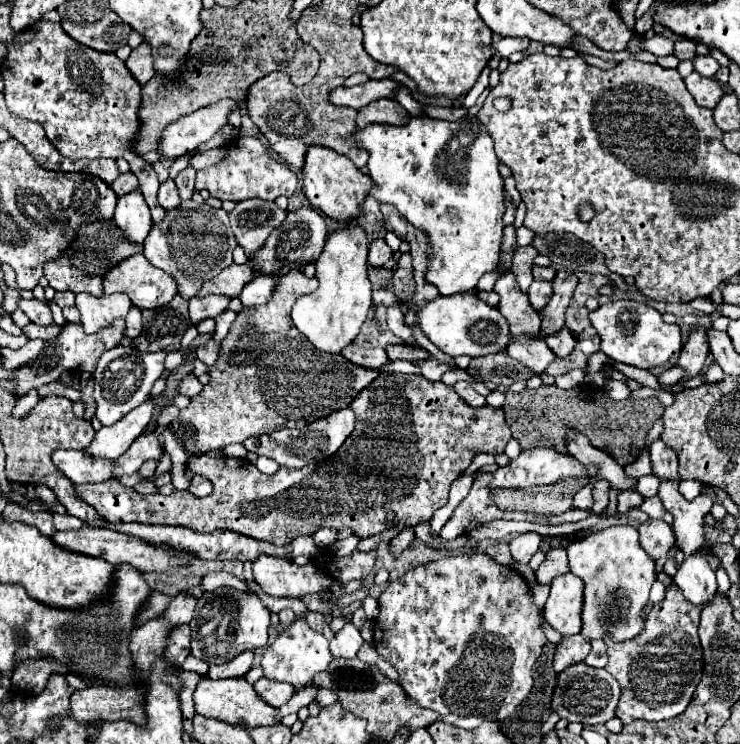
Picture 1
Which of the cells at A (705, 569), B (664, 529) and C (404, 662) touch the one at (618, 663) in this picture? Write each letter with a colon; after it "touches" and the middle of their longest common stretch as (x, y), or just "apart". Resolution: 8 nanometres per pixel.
A: touches (684, 596)
B: apart
C: apart

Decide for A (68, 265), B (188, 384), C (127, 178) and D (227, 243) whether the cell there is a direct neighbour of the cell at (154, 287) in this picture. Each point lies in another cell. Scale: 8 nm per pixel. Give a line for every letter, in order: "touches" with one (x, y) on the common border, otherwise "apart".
A: touches (114, 266)
B: apart
C: apart
D: touches (163, 270)

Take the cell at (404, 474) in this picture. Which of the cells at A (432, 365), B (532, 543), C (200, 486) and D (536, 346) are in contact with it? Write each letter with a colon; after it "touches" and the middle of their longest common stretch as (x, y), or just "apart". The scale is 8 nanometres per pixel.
A: touches (429, 379)
B: apart
C: touches (209, 481)
D: apart

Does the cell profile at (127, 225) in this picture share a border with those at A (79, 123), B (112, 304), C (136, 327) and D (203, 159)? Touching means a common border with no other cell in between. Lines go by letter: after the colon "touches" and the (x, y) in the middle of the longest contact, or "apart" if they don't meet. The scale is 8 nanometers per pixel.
A: touches (146, 203)
B: apart
C: apart
D: apart

